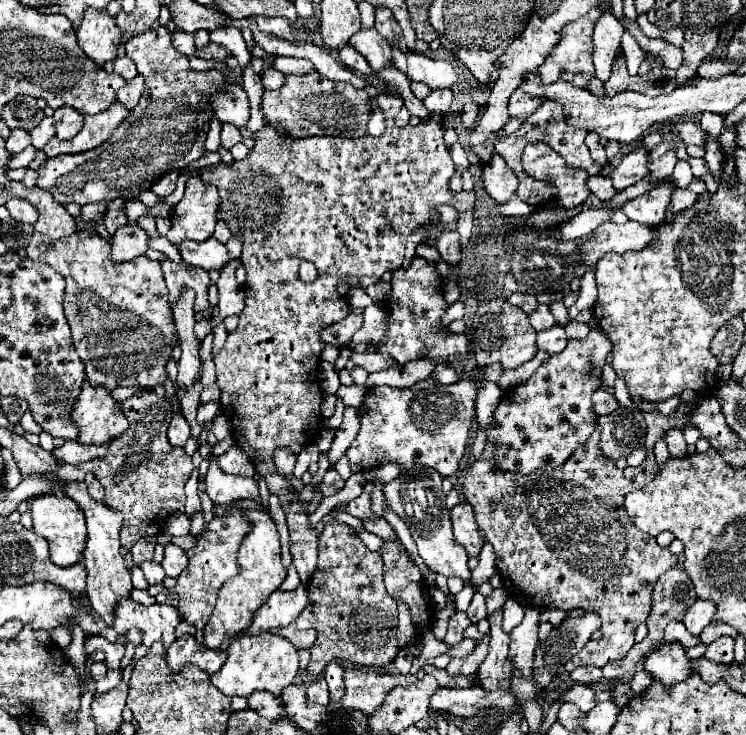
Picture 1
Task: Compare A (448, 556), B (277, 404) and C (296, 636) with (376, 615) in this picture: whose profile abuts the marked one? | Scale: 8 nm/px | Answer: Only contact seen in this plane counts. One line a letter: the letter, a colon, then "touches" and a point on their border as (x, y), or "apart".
A: apart
B: touches (316, 563)
C: touches (308, 628)

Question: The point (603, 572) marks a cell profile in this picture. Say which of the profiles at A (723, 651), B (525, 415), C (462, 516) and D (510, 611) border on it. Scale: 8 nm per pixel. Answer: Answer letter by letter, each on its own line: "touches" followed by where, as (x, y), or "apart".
A: apart
B: touches (537, 469)
C: touches (474, 518)
D: touches (517, 601)

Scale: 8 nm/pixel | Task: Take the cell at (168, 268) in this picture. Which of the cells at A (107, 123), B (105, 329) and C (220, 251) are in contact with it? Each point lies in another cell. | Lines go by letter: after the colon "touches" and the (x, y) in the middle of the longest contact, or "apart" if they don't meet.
A: apart
B: touches (166, 285)
C: touches (195, 265)

